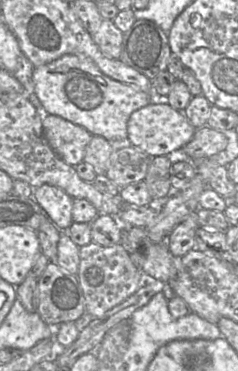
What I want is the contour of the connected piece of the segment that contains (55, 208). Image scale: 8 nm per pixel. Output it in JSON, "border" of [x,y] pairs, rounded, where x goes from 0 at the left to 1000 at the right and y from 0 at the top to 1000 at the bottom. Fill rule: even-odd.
{"border":[[[185,496],[143,507],[134,531],[248,620],[282,620],[307,601],[307,534],[261,509]]]}

